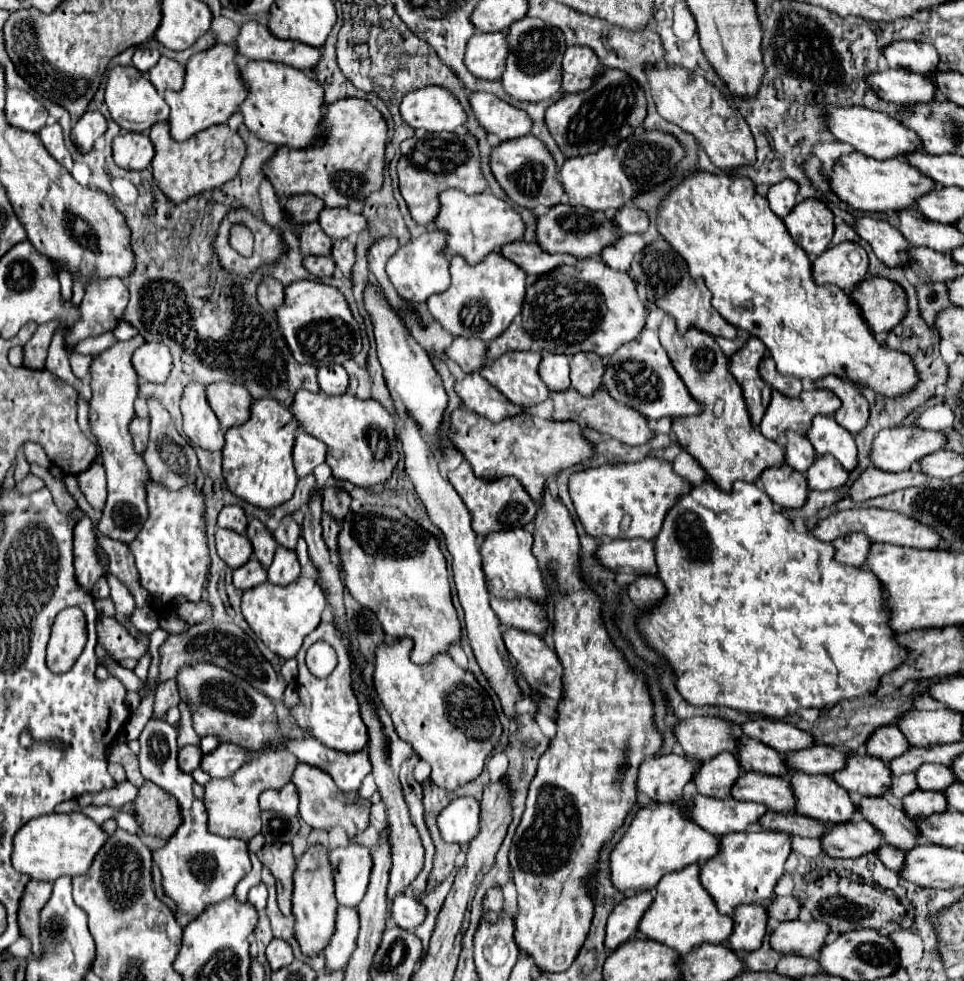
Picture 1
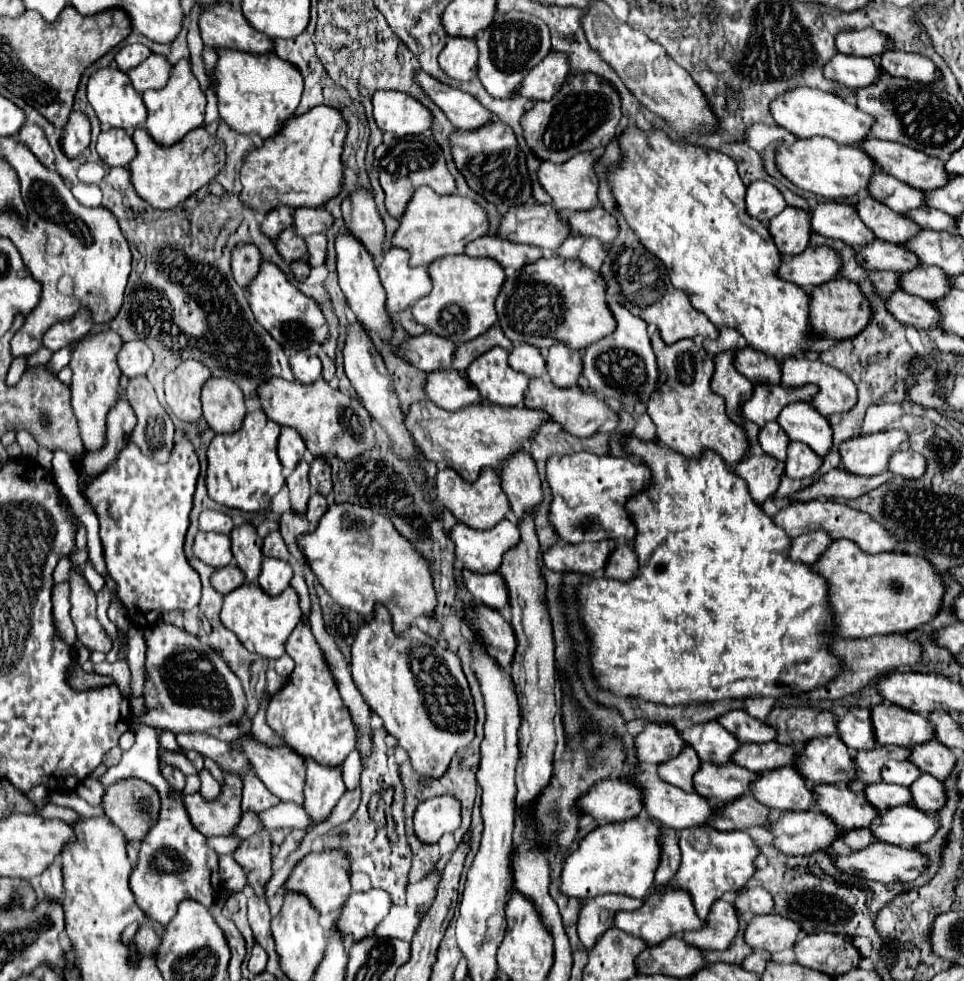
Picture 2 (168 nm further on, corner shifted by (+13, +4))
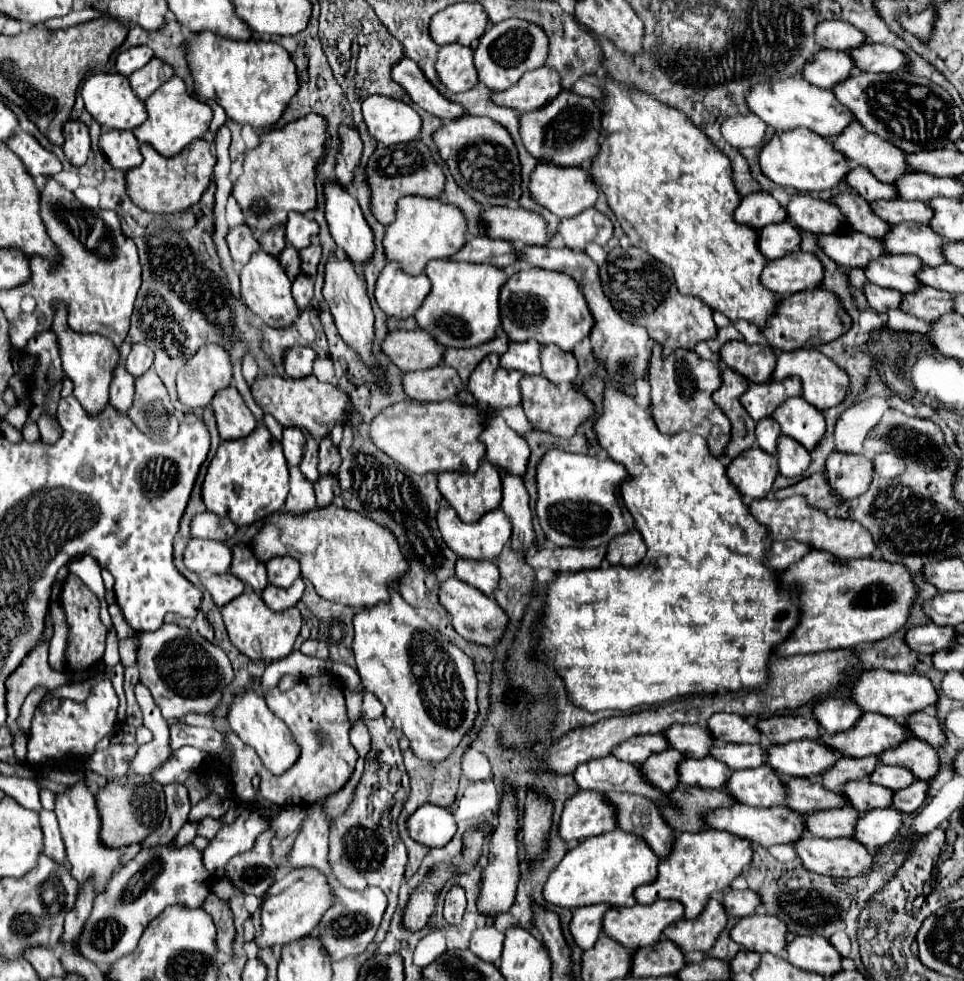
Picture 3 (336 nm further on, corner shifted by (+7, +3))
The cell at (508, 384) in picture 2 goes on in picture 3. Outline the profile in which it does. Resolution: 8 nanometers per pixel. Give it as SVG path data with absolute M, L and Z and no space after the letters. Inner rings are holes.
M487 355L475 367L469 377L469 393L477 399L481 407L501 411L505 407L515 407L521 403L519 379L521 371L507 371L499 365L499 355Z

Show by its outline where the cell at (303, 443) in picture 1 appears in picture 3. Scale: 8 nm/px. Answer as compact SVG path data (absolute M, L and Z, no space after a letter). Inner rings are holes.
M287 427L283 429L283 451L287 457L289 467L299 465L301 457L303 457L303 447L305 447L305 435L303 431L299 431L299 427Z

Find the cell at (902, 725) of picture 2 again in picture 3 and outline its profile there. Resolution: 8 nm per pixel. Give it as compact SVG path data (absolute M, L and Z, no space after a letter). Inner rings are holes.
M863 713L863 719L855 723L851 731L843 735L823 735L821 741L835 751L843 751L843 757L867 757L879 755L885 749L897 747L903 741L905 727L879 713Z

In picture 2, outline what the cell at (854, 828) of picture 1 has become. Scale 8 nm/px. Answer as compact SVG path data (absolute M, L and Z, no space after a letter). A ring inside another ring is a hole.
M783 812L771 822L769 830L775 836L775 846L787 854L813 854L827 850L835 840L841 838L841 828L823 812Z

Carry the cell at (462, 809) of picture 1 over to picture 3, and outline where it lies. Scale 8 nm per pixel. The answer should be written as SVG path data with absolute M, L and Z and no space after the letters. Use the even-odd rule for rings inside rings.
M423 805L407 819L407 833L425 847L447 845L457 831L453 815L437 805Z

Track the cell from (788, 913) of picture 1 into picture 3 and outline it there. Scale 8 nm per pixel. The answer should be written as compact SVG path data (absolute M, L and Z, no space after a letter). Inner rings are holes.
M745 889L745 891L725 891L725 895L723 895L723 907L725 907L727 915L737 917L737 919L755 913L755 907L759 903L761 903L759 895L755 895L749 889Z

